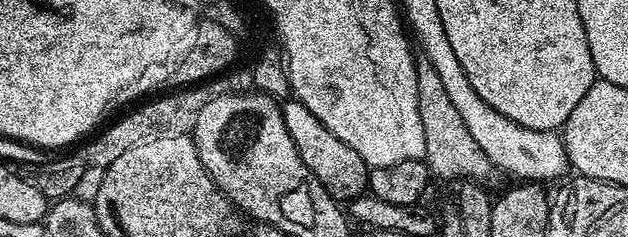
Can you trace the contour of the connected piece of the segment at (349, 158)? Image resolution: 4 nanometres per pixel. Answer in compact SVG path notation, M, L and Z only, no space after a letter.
M297 100L284 101L281 109L283 123L285 128L289 128L289 136L293 136L293 144L297 144L301 160L309 168L309 172L313 172L313 176L317 176L317 180L323 185L325 192L329 192L331 197L340 203L347 204L368 189L368 164L365 160L361 160L361 156L357 156L357 152L353 152L353 148L349 148L349 144L345 144L345 140L337 140L337 136L333 136L333 132L329 132L329 128L325 128L325 124L321 124L321 120L317 120L317 116L313 116L313 112L309 112L309 108L305 108L305 104L301 104Z

